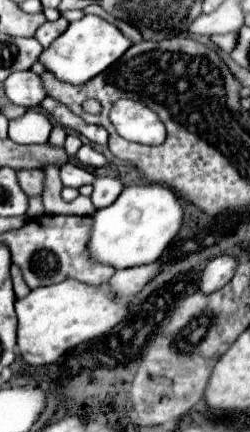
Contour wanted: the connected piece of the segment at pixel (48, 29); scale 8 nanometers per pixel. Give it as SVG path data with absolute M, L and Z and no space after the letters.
M59 16L59 20L55 20L55 22L45 22L45 24L39 26L39 30L35 32L35 38L41 42L43 48L47 48L59 34L65 32L67 24L69 24L69 22L67 22L63 16Z

